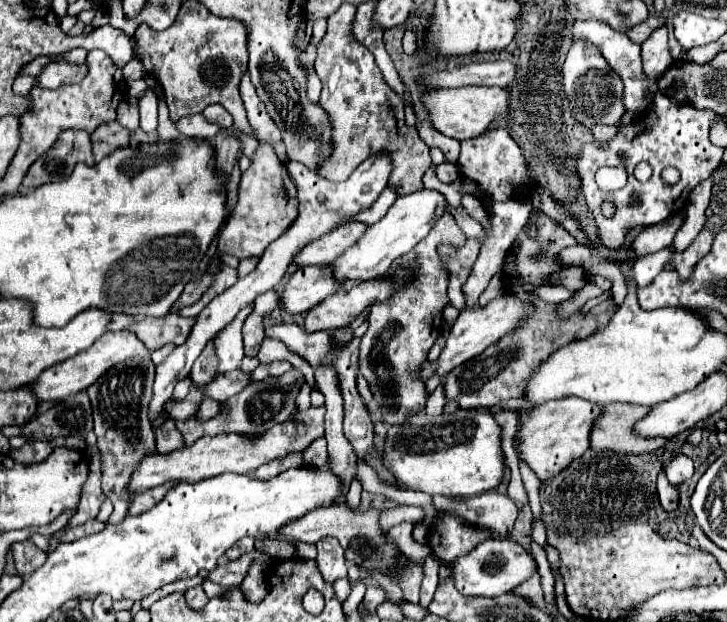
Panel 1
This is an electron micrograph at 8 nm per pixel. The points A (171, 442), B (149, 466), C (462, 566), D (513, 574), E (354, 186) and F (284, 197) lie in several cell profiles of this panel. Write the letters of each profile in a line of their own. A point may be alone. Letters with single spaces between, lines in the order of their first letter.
A
B
C D
E
F

